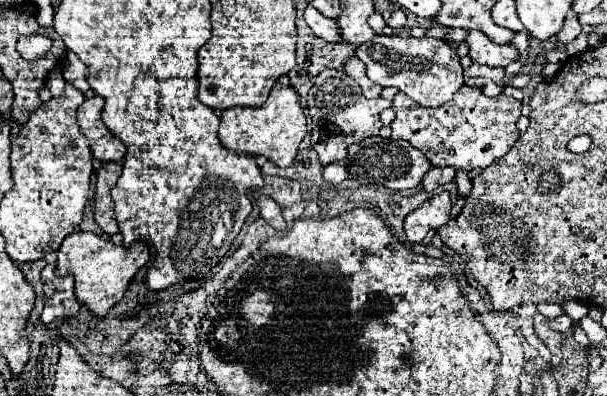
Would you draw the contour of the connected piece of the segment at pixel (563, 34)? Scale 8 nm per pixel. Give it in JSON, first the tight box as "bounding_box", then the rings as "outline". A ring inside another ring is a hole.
{"bounding_box":[557,16,581,44],"outline":[[[567,16],[567,18],[565,18],[565,24],[563,24],[563,28],[561,28],[561,32],[557,34],[557,40],[559,40],[561,44],[569,44],[569,42],[573,42],[573,40],[577,38],[579,32],[581,32],[579,20],[577,20],[575,16]]]}

